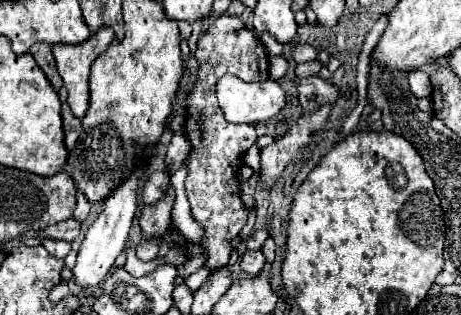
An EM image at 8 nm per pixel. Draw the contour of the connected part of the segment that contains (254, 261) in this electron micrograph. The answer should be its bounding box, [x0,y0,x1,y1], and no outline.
[241,251,265,277]

